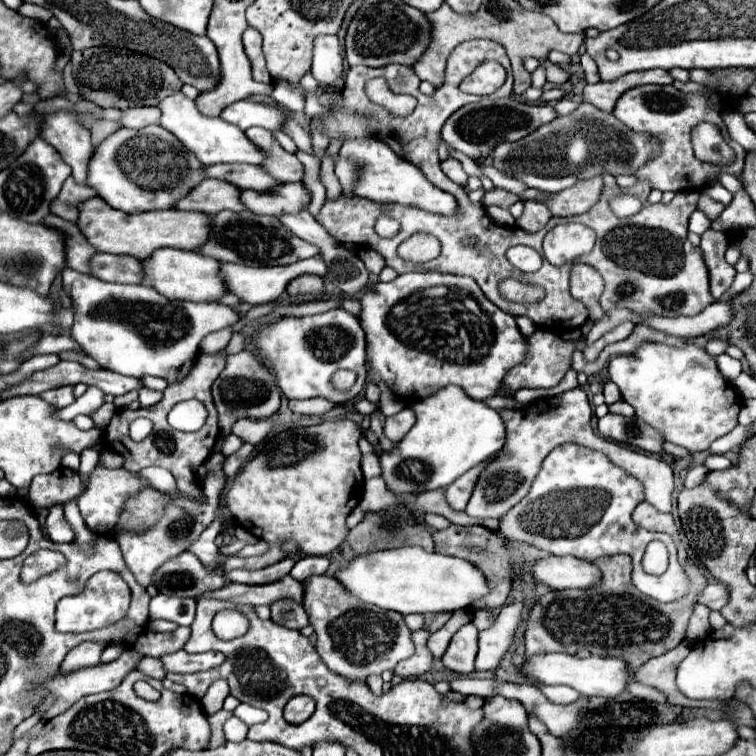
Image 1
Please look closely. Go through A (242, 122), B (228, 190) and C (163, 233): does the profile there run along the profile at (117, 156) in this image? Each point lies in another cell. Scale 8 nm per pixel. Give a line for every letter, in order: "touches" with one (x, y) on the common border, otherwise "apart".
A: apart
B: touches (187, 191)
C: touches (132, 212)

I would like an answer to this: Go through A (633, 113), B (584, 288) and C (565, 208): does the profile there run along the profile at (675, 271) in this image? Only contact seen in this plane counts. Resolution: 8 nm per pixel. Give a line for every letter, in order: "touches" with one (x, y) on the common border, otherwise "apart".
A: touches (688, 189)
B: touches (601, 278)
C: touches (591, 207)

